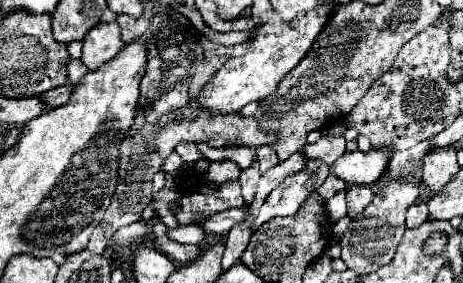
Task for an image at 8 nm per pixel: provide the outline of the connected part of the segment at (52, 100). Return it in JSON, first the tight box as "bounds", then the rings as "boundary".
{"bounds":[39,86,73,110],"boundary":[[[59,86],[57,90],[49,90],[49,94],[41,94],[39,98],[41,98],[45,110],[53,110],[69,100],[71,90],[73,90],[73,86]]]}

